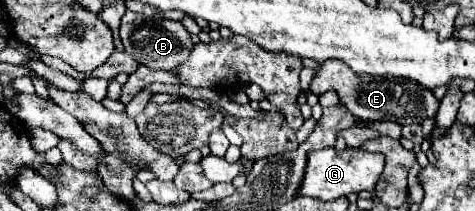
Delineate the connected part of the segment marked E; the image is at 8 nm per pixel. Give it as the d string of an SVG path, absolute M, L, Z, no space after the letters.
M324 60L320 62L320 68L314 74L314 80L310 84L310 92L320 96L328 90L334 90L340 96L340 102L344 108L352 114L358 116L360 120L394 120L404 124L422 124L424 118L436 116L436 110L440 106L438 98L422 88L420 84L414 84L410 80L402 80L396 76L370 76L370 74L356 74L354 70L346 68L346 64L338 60Z

